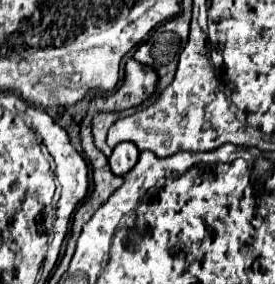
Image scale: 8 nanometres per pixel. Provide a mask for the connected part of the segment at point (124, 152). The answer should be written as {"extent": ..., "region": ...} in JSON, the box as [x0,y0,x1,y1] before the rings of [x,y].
{"extent":[109,143,139,175],"region":[[[121,143],[113,149],[113,155],[109,157],[109,167],[115,175],[125,175],[135,163],[137,163],[139,151],[133,147],[133,143]]]}

